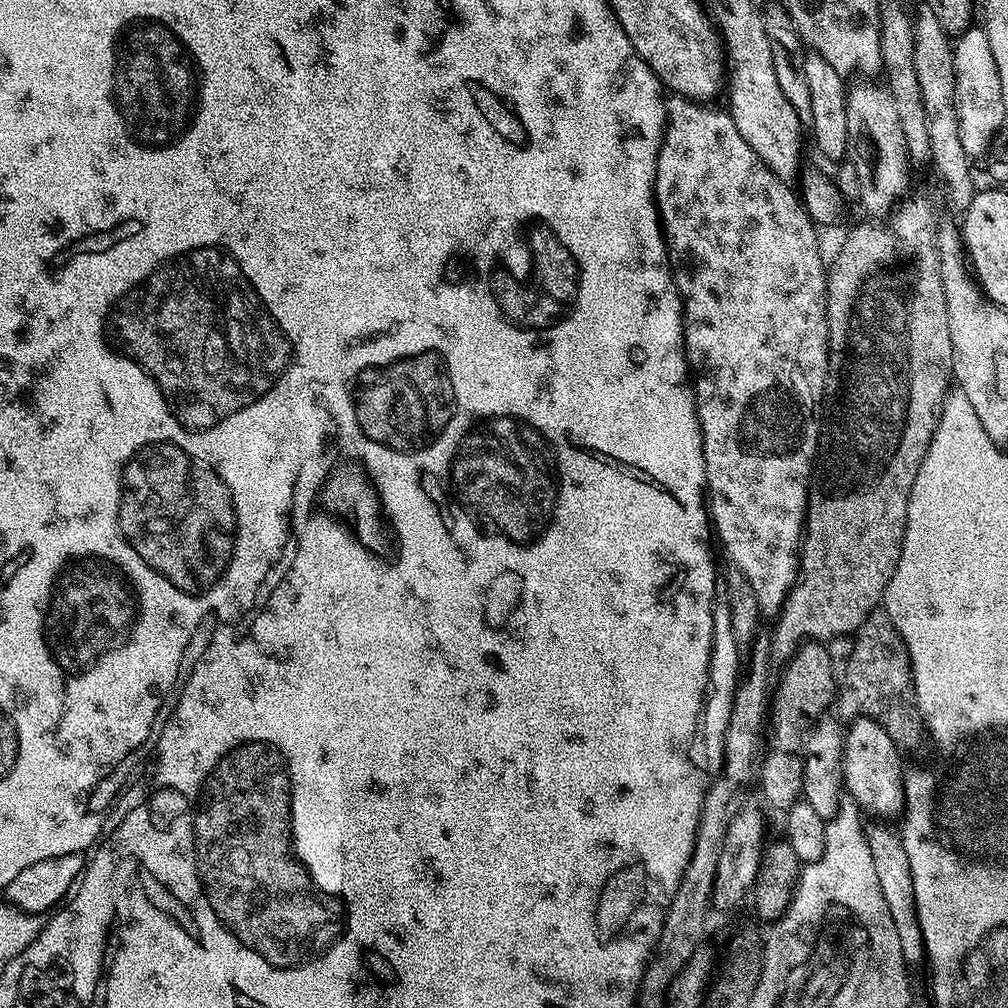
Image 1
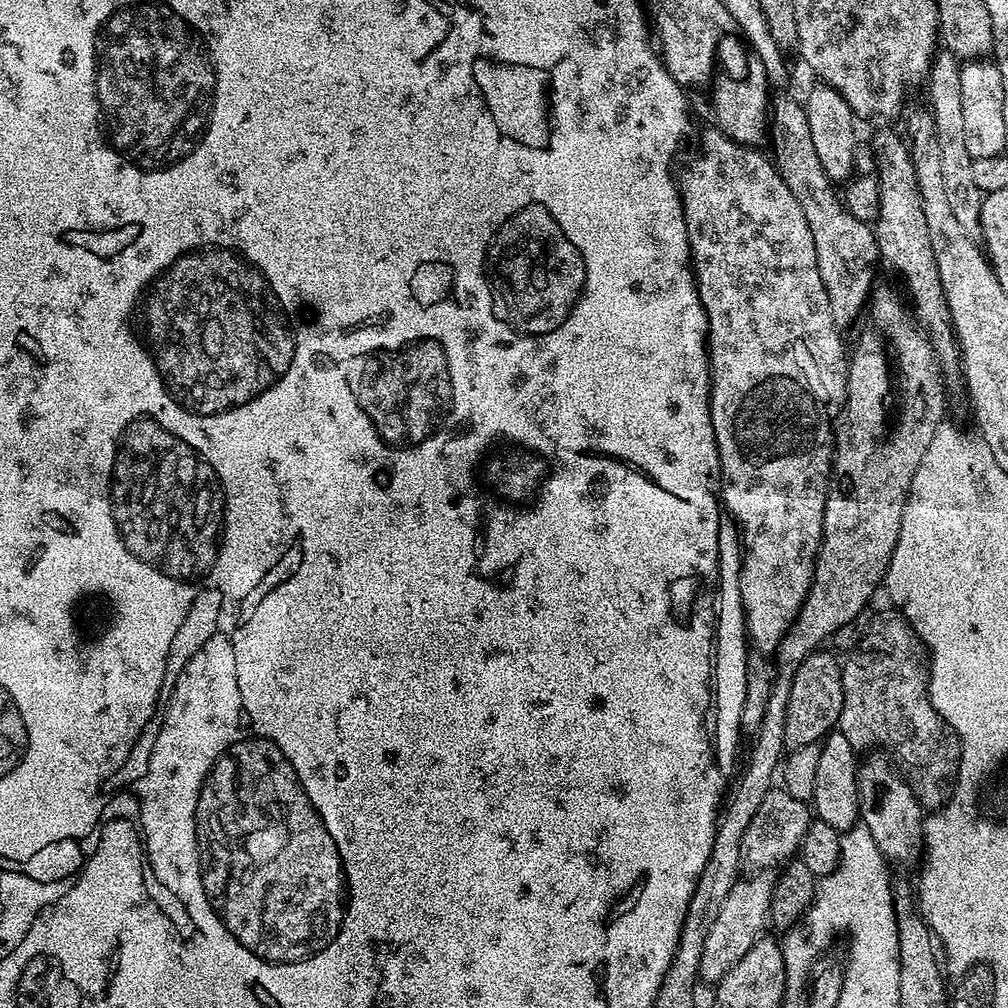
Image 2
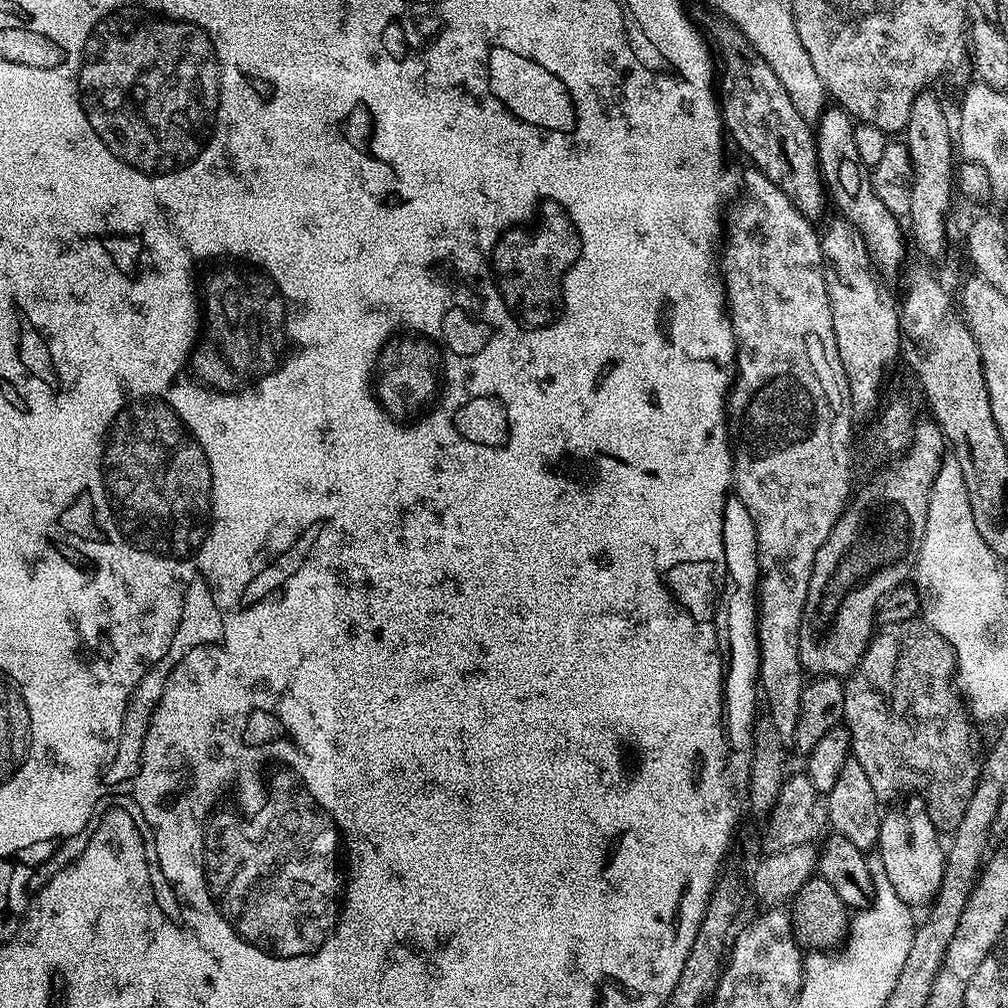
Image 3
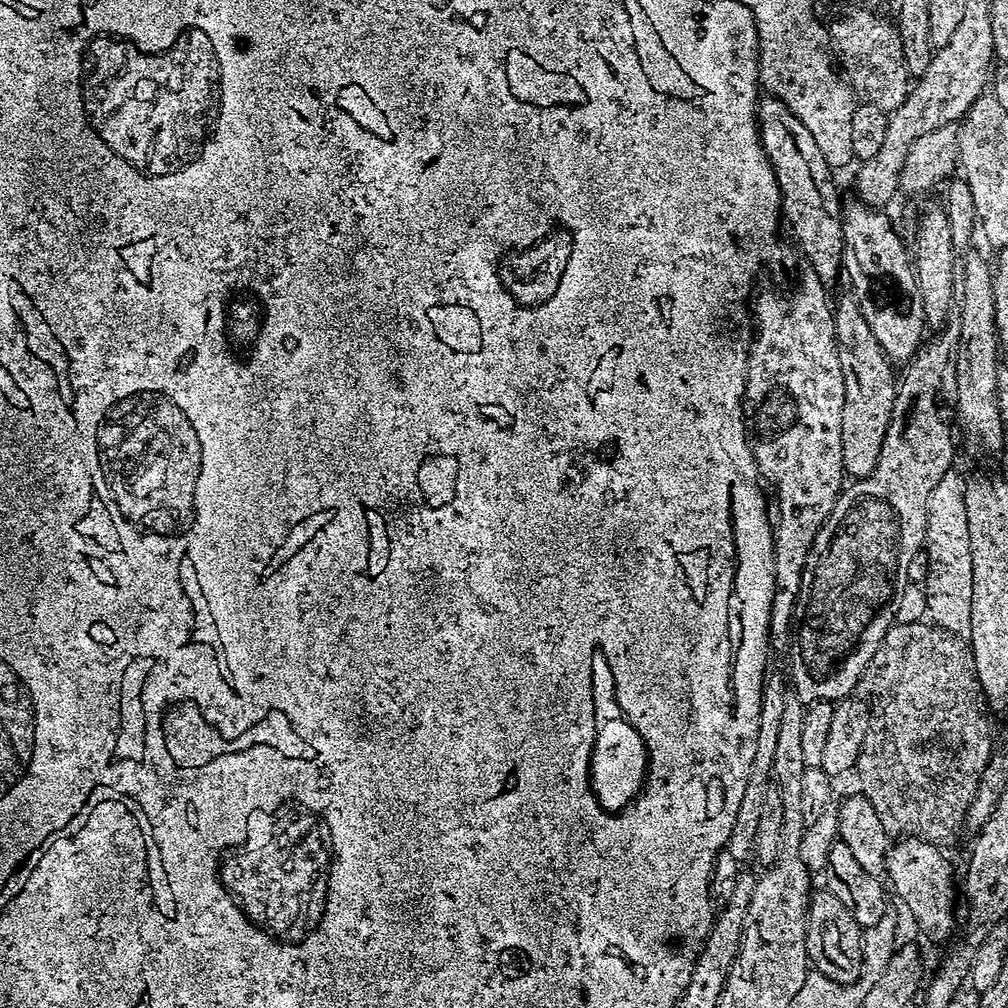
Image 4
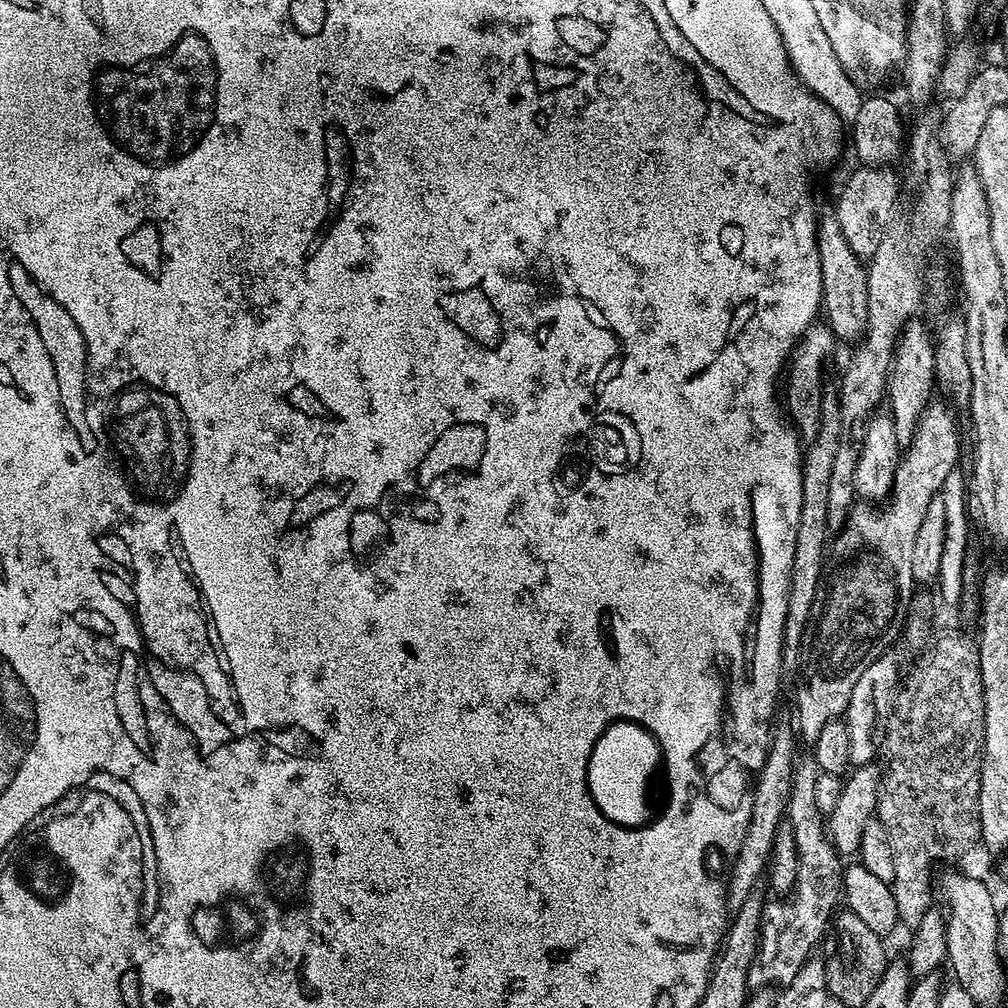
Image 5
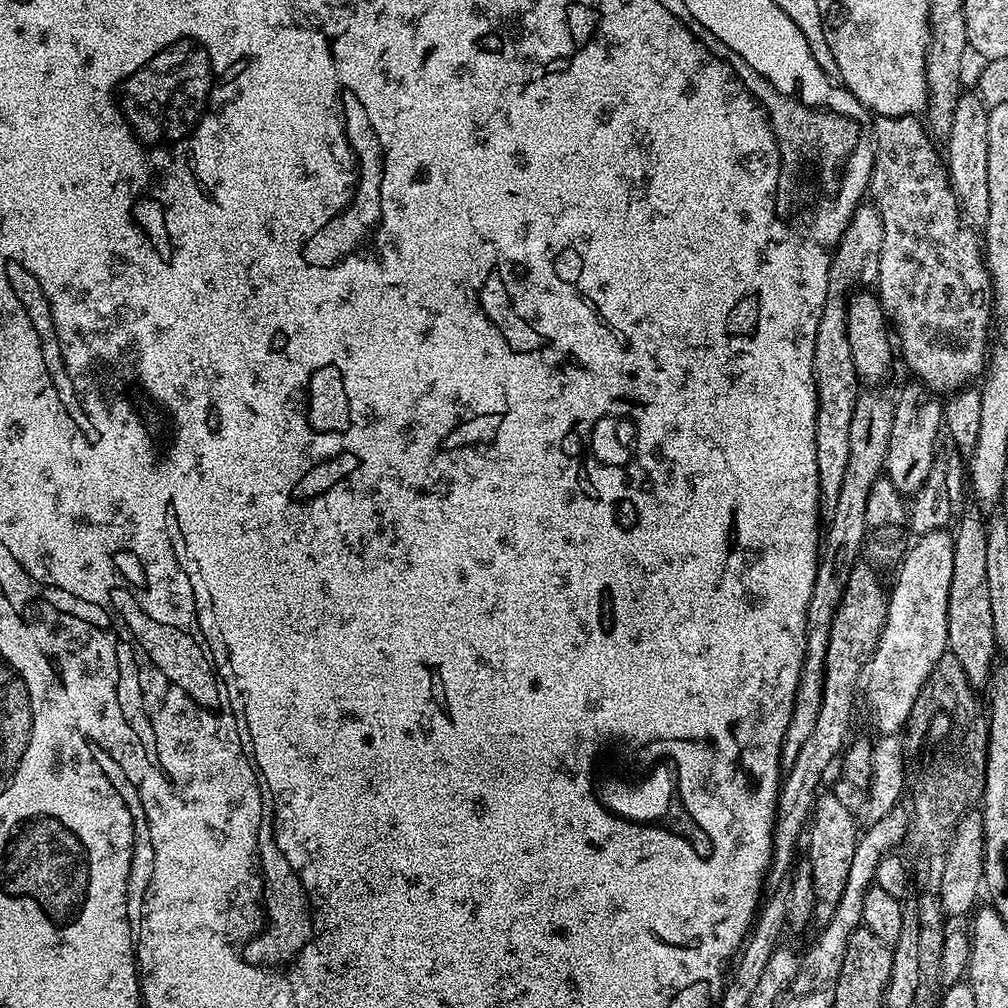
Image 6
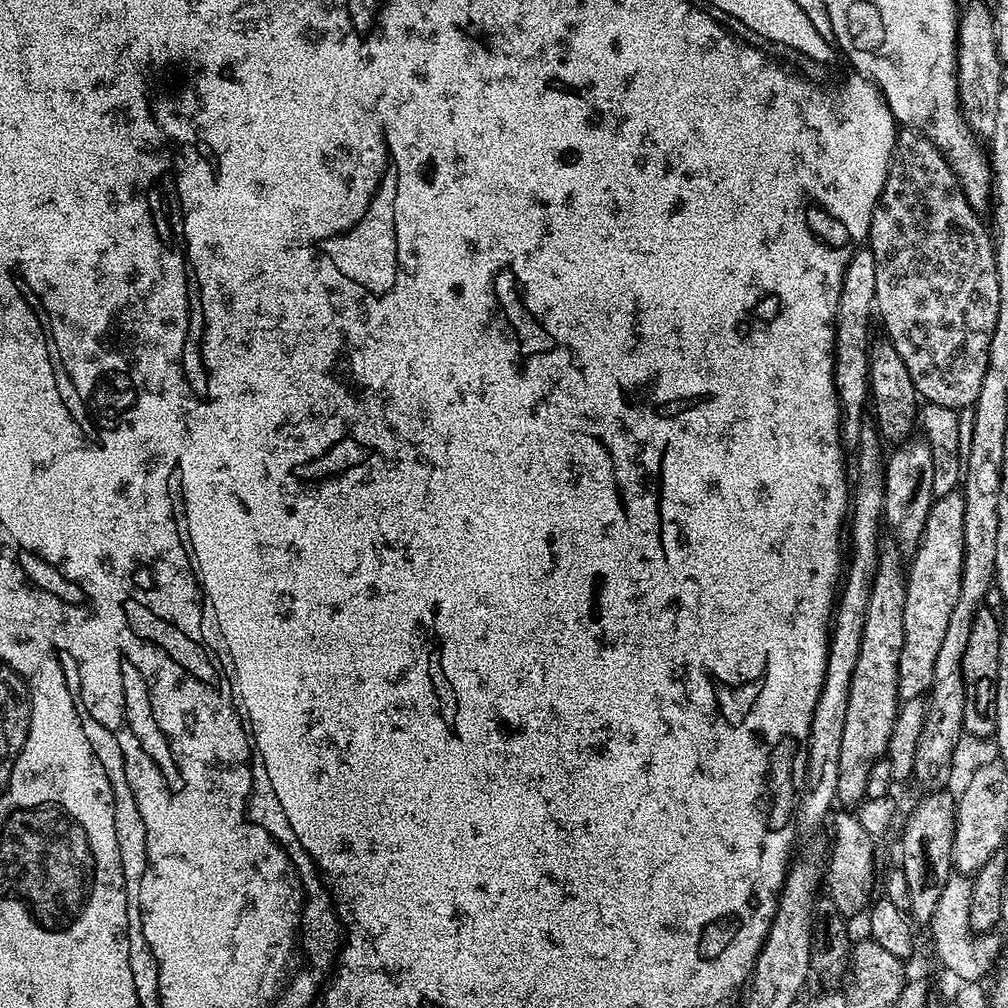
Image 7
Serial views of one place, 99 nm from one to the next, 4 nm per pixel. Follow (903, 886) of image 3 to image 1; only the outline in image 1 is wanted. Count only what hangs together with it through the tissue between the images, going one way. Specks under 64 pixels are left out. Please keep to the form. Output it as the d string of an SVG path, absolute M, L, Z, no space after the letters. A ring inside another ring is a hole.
M857 716L851 721L844 733L844 753L842 754L843 791L850 797L851 803L865 813L873 812L876 815L873 817L876 818L899 817L904 810L904 772L902 767L900 768L900 756L902 756L901 749L896 747L894 738L886 734L881 724L874 722L868 716Z

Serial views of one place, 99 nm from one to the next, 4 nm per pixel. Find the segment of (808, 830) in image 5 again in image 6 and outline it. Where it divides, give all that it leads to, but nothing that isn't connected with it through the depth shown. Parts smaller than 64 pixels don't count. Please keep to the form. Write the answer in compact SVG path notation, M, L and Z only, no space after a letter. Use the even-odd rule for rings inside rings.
M832 794L821 795L815 803L810 819L810 831L806 836L808 851L806 857L813 868L814 894L816 895L815 919L820 922L828 921L834 914L842 898L846 886L847 875L850 872L851 859L854 858L858 830L854 812L842 806L838 798Z

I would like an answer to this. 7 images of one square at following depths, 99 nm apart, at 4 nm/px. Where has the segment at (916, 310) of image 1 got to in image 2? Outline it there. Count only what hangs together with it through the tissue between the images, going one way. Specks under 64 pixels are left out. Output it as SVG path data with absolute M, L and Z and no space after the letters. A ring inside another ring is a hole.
M880 286L873 287L870 293L870 303L866 308L866 317L868 321L864 324L864 329L860 332L860 337L856 340L856 345L851 345L850 355L847 357L848 368L848 394L844 398L842 411L835 417L834 420L834 447L832 450L832 470L830 473L830 487L828 490L828 497L824 506L824 517L822 518L822 534L824 539L820 541L820 553L816 556L816 569L812 575L812 585L808 591L808 597L804 600L804 605L800 608L800 613L796 616L796 621L790 626L790 630L786 634L786 638L782 638L782 642L778 646L778 650L774 654L774 675L772 677L772 689L769 694L769 702L766 703L766 714L762 717L762 726L758 730L755 737L751 741L752 749L748 752L748 765L739 773L740 785L731 789L730 795L727 797L728 805L723 805L722 811L718 816L718 823L716 826L716 837L714 838L714 846L710 850L710 858L706 862L706 866L702 870L702 874L698 878L698 882L694 886L694 894L690 898L690 906L686 910L686 918L684 925L680 931L680 940L684 946L694 948L698 955L702 954L702 946L706 942L706 934L710 930L710 926L714 926L714 922L718 919L718 914L722 911L722 902L726 902L726 894L730 894L730 890L734 887L737 880L741 879L742 861L744 855L742 854L742 834L746 834L746 826L750 826L750 821L754 819L754 814L758 814L758 806L762 806L762 798L766 798L766 794L771 792L774 787L772 775L777 775L778 769L782 764L782 757L785 755L786 749L784 746L784 735L786 734L786 702L790 698L790 686L794 674L798 670L798 666L802 666L805 656L811 656L813 652L821 647L820 644L827 636L835 634L839 628L847 626L851 620L856 620L860 616L860 611L867 606L872 600L872 595L876 592L876 587L879 589L884 583L884 576L888 572L888 563L892 557L892 551L896 548L896 543L900 537L900 523L904 521L904 503L908 501L908 491L912 485L914 474L918 470L918 462L922 462L923 456L926 454L926 449L930 446L930 441L934 438L934 430L938 430L938 426L945 419L944 416L944 384L940 381L942 377L942 369L936 362L936 356L932 352L932 347L928 341L928 336L924 333L923 328L920 327L915 315L910 311L909 305L905 303L901 296L892 288L880 288Z

